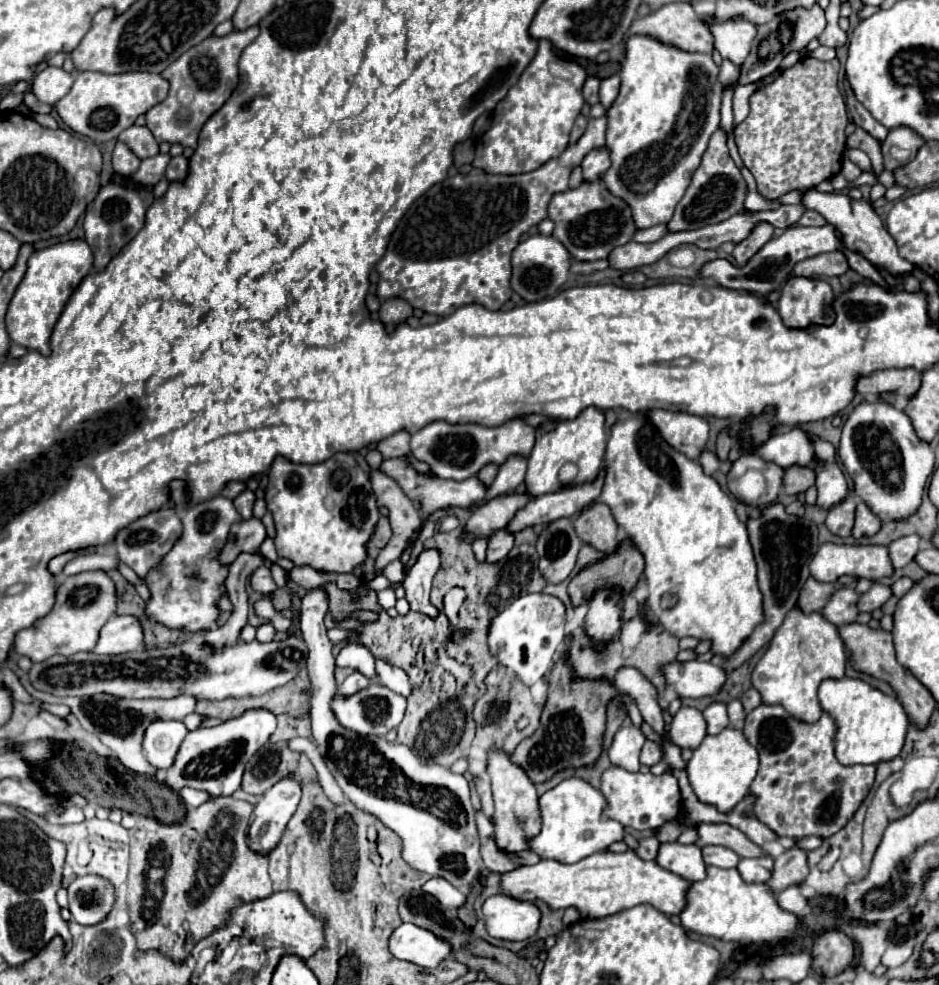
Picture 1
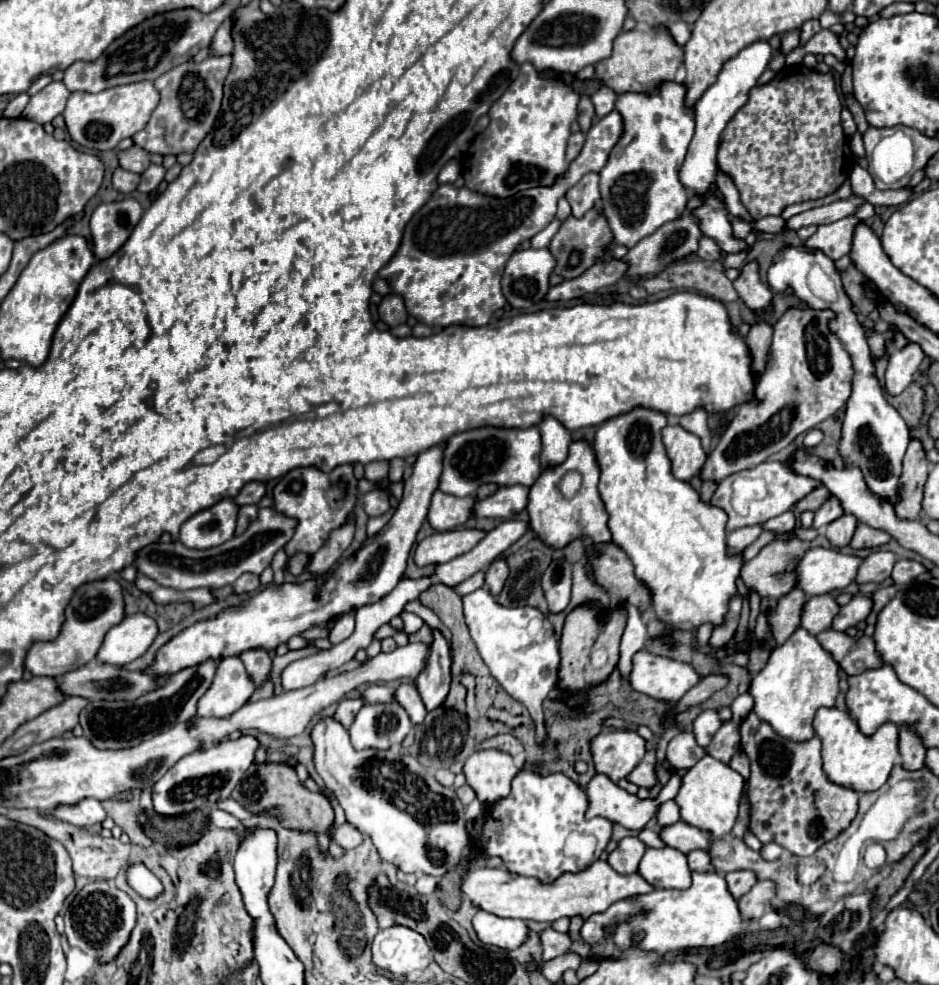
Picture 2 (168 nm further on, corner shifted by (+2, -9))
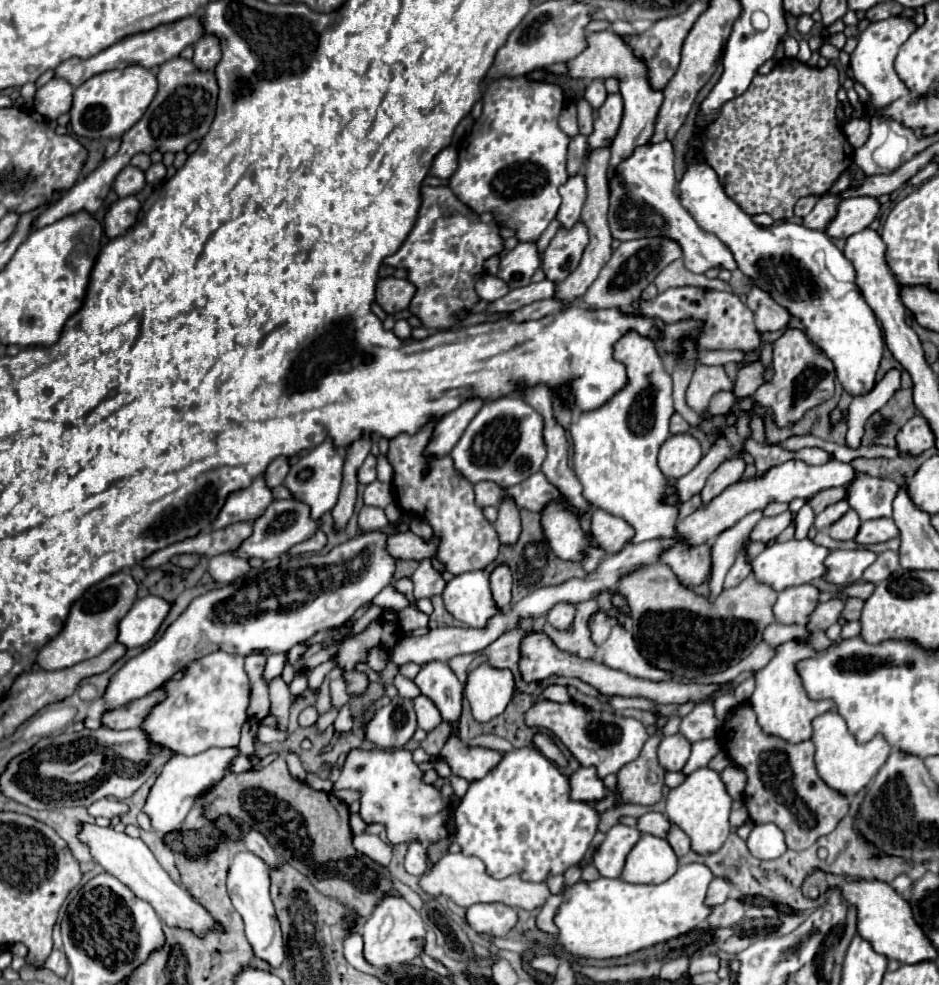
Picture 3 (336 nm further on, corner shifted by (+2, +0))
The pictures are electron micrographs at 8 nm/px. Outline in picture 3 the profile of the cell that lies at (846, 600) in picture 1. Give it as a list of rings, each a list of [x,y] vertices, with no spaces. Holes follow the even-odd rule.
[[[800,584],[778,592],[772,612],[778,624],[804,624],[816,606],[818,588],[812,584]]]

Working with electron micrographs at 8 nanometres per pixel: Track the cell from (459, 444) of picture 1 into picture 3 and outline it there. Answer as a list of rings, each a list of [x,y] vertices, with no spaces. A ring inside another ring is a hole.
[[[504,396],[498,400],[488,400],[470,422],[450,456],[454,458],[456,470],[472,484],[480,480],[492,480],[506,490],[540,470],[546,458],[542,432],[544,418],[532,406],[522,402],[522,398]]]

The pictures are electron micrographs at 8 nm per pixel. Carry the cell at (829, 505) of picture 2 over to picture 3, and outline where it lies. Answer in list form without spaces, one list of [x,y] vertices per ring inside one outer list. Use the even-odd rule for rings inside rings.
[[[846,500],[836,502],[836,504],[828,506],[824,512],[820,512],[820,514],[816,516],[814,526],[816,526],[818,530],[828,530],[828,528],[830,528],[836,520],[840,520],[848,510],[850,510],[850,506],[848,506],[848,502],[846,502]]]

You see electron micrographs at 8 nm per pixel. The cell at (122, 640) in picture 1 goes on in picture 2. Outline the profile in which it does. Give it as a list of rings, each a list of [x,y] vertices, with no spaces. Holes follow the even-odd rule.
[[[130,615],[122,623],[114,625],[96,655],[102,663],[128,665],[130,661],[142,657],[158,635],[156,621],[148,615]]]

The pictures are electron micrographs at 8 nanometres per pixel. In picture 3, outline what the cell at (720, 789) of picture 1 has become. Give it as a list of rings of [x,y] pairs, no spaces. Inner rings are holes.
[[[702,768],[702,770],[692,772],[678,788],[670,790],[668,800],[666,800],[666,818],[688,834],[692,852],[706,856],[720,850],[720,846],[726,842],[732,830],[728,822],[730,806],[732,806],[732,798],[726,794],[720,774],[710,768]]]

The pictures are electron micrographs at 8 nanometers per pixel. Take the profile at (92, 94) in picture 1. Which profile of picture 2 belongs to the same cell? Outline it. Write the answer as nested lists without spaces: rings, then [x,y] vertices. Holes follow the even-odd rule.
[[[130,83],[122,87],[110,87],[100,93],[74,91],[62,115],[72,141],[76,141],[86,149],[108,151],[108,149],[116,149],[116,145],[122,139],[132,137],[136,131],[140,131],[148,123],[158,103],[160,103],[160,95],[152,83]]]

